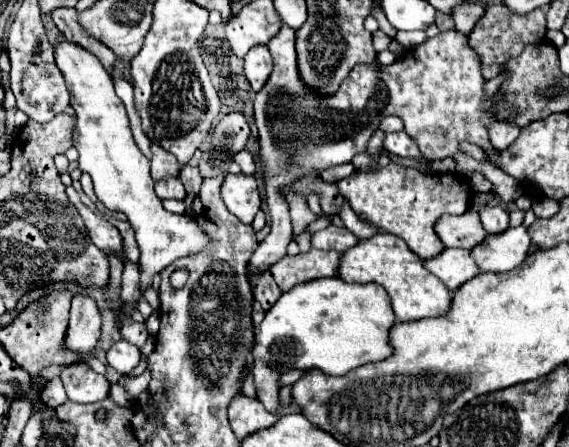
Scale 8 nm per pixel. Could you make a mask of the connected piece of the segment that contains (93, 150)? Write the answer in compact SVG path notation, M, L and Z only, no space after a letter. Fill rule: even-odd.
M61 33L55 43L55 61L71 93L71 107L77 113L73 147L79 151L79 169L91 175L97 199L103 201L107 209L123 211L135 229L137 245L141 251L139 297L143 297L145 291L153 285L153 277L157 273L161 273L175 259L205 249L205 245L209 245L209 237L193 217L169 213L161 199L155 195L155 181L149 175L149 161L133 141L125 105L117 97L111 75L101 65L101 61L97 61L93 53L85 53L85 49L79 45L65 41Z

